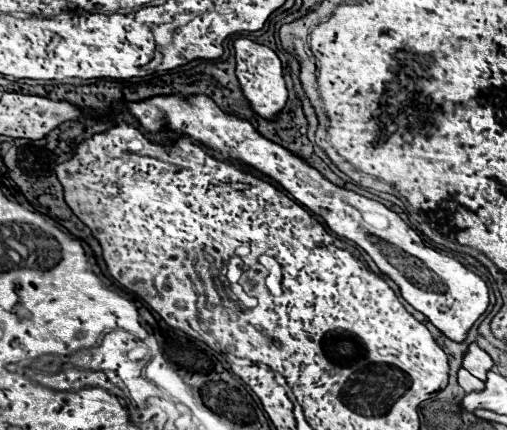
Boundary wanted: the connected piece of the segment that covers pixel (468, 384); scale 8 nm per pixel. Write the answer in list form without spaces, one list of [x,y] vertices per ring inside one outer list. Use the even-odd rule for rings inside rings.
[[[463,367],[457,373],[458,384],[464,388],[466,393],[473,392],[474,390],[483,390],[485,387],[484,382],[474,377]]]

